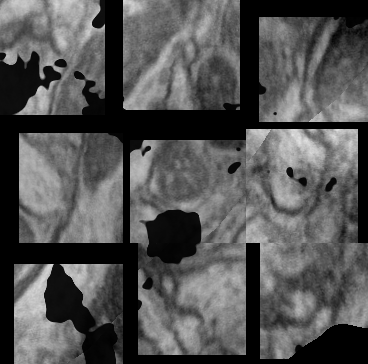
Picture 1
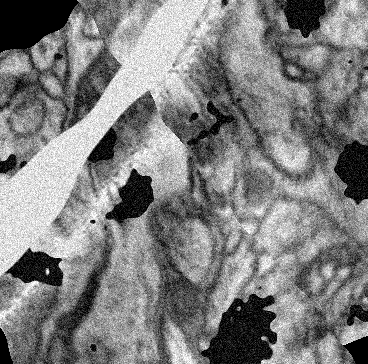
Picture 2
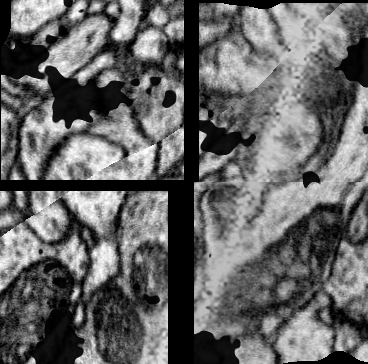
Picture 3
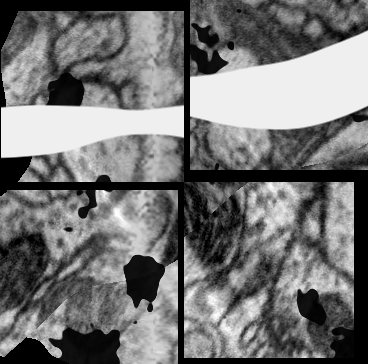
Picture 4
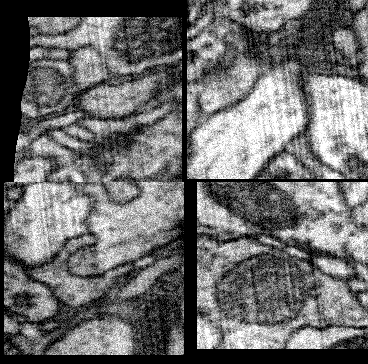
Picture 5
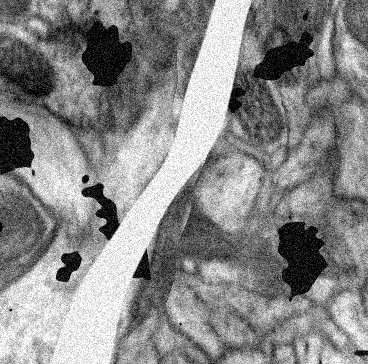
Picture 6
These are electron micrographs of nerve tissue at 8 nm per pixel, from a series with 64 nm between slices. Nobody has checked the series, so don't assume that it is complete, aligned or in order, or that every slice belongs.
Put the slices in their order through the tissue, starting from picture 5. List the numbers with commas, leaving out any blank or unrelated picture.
5, 4, 6, 3, 1, 2

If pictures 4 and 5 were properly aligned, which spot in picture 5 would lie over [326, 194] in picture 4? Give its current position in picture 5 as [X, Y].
[248, 103]

